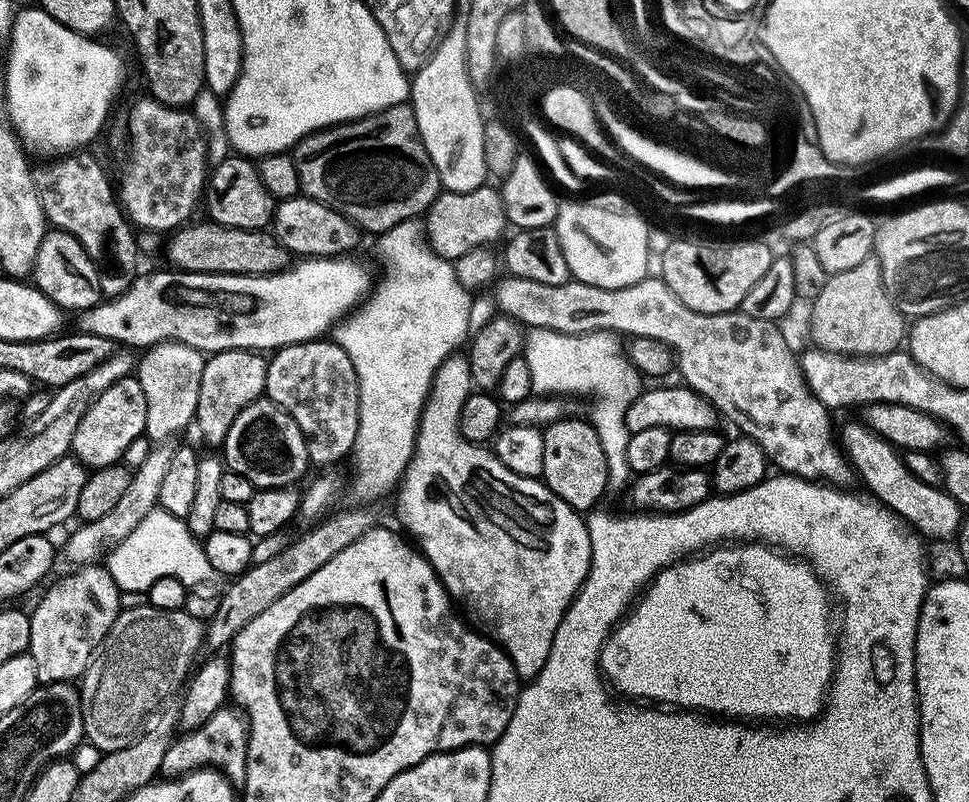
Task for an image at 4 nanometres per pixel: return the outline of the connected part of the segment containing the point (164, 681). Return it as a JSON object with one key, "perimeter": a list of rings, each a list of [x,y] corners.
{"perimeter":[[[147,602],[136,604],[133,608],[125,607],[114,626],[110,626],[106,638],[92,653],[92,661],[78,684],[84,740],[93,744],[101,754],[125,748],[129,740],[141,731],[151,712],[185,687],[197,663],[196,655],[200,648],[205,647],[205,627],[205,621],[191,616],[188,610],[162,610]]]}

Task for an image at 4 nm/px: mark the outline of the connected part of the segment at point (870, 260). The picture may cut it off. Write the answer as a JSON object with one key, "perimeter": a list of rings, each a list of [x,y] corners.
{"perimeter":[[[875,255],[867,256],[851,270],[831,273],[826,286],[822,286],[822,294],[810,301],[810,308],[811,343],[827,352],[843,356],[885,356],[897,351],[903,340],[905,343],[906,317],[896,309],[896,303],[888,294]]]}

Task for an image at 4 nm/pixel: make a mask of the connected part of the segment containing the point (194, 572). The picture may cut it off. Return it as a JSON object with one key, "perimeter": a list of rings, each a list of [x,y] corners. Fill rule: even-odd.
{"perimeter":[[[159,506],[146,514],[142,522],[107,553],[106,567],[115,584],[126,594],[145,593],[160,578],[178,578],[185,587],[194,588],[218,576],[206,558],[203,545],[189,530],[185,519]]]}

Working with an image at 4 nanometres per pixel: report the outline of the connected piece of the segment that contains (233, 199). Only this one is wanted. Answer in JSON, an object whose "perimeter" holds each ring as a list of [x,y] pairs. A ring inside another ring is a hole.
{"perimeter":[[[229,154],[223,160],[215,161],[206,181],[202,208],[208,211],[207,219],[213,224],[227,228],[246,230],[264,230],[272,223],[272,196],[262,186],[260,171],[257,165],[247,156]]]}

